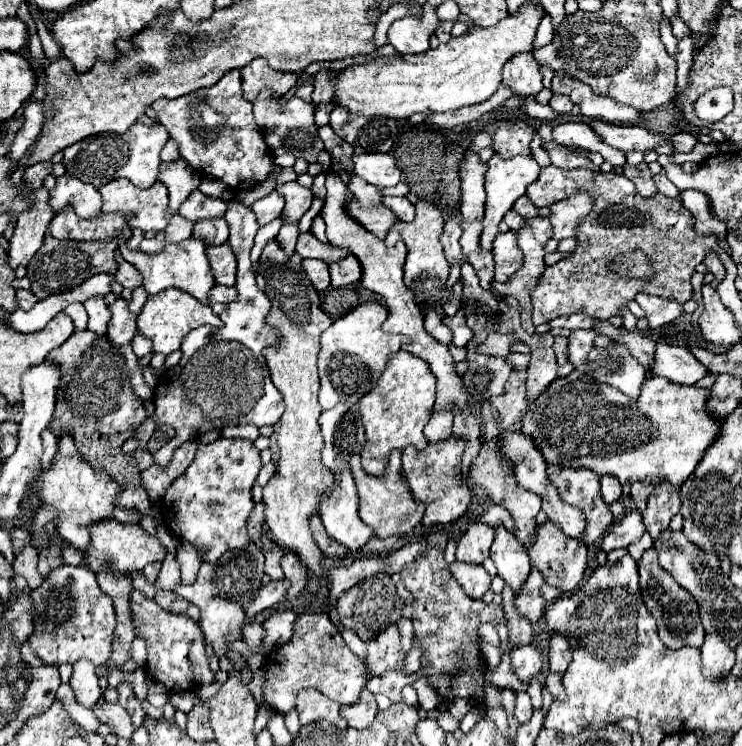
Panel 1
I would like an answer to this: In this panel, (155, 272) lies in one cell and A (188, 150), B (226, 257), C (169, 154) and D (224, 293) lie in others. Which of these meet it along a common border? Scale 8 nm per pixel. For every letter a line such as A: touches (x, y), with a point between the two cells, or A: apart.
A: apart
B: touches (209, 265)
C: apart
D: touches (209, 293)

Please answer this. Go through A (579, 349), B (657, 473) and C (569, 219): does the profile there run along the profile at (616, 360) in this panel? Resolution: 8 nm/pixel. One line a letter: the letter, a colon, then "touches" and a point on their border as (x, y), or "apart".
A: touches (587, 356)
B: touches (615, 387)
C: apart

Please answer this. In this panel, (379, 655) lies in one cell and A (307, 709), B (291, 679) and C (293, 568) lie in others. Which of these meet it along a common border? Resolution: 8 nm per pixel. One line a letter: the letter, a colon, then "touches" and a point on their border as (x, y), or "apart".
A: apart
B: touches (365, 668)
C: apart

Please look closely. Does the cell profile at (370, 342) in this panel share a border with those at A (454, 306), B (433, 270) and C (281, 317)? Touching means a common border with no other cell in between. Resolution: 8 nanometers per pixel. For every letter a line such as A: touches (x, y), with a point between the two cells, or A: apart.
A: apart
B: apart
C: touches (317, 365)

